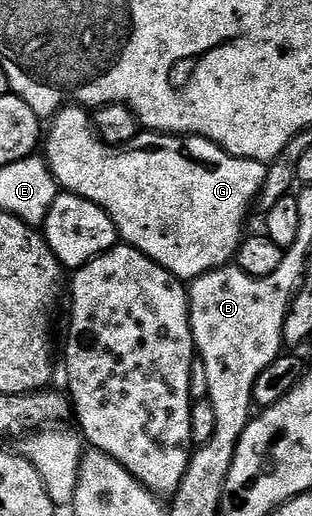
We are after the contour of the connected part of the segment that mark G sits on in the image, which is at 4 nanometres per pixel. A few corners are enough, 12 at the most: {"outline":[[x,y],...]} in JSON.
{"outline":[[80,106],[43,156],[182,282],[236,257],[266,165],[201,136],[124,148]]}

